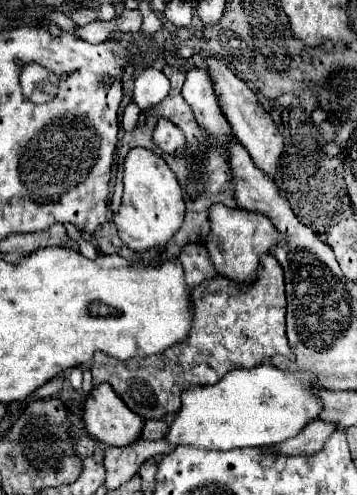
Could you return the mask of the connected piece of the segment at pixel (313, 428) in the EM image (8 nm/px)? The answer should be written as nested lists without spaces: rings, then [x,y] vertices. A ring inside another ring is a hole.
[[[316,419],[314,423],[306,425],[296,437],[284,441],[284,443],[278,443],[278,445],[272,445],[270,449],[276,449],[280,453],[286,453],[286,455],[310,455],[310,453],[318,453],[326,439],[336,431],[338,427],[334,427],[334,423],[326,423],[322,419]]]

